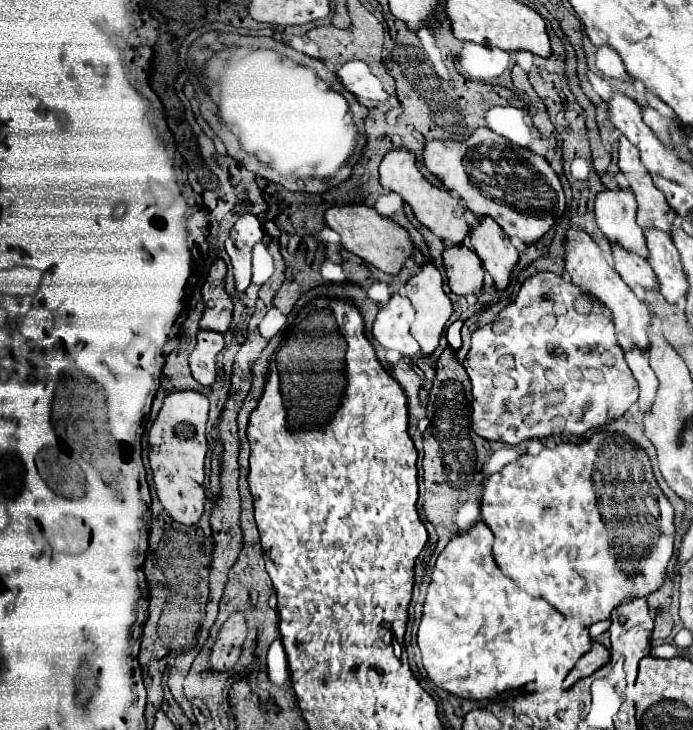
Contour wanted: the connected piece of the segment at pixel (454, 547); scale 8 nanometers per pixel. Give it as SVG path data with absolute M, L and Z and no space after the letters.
M478 521L440 553L418 627L418 647L436 687L464 699L492 701L526 683L564 681L590 647L588 629L534 599L506 577L492 557L492 531Z

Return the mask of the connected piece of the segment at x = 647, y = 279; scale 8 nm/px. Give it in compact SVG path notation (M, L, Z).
M610 243L610 257L614 261L616 271L620 273L620 277L630 285L642 285L644 289L656 289L656 277L652 275L650 265L640 259L640 255L628 255L628 251L620 251L620 247L616 247L616 243Z

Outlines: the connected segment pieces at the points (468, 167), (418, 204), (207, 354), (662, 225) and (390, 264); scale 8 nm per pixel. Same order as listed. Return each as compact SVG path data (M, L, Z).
M480 127L472 131L466 139L442 139L442 141L426 141L424 145L424 167L446 187L456 191L464 205L474 211L478 217L480 215L490 215L508 237L516 237L522 243L534 243L540 239L552 225L554 221L562 215L566 207L566 197L562 183L548 165L548 161L542 155L536 155L528 151L526 147L516 147L508 139L492 133L486 127Z
M396 147L386 153L380 161L380 183L384 189L390 189L398 193L414 211L416 219L426 225L436 237L446 241L446 245L456 245L462 243L468 235L468 221L466 221L466 207L460 203L460 199L452 197L446 189L440 189L432 185L416 167L416 157L408 147Z
M200 329L198 337L196 337L196 347L192 349L188 361L190 361L190 369L194 379L208 387L214 383L216 379L216 355L218 351L222 351L224 341L222 335L216 331L208 331L208 329Z
M624 135L620 137L618 167L624 173L624 177L630 185L630 191L636 197L638 225L640 227L658 227L658 229L664 229L670 233L674 215L668 209L666 197L662 195L662 191L658 191L654 187L650 171L644 167L640 153L636 151L636 147L632 147L632 143L628 143L628 139L624 139Z
M348 203L348 205L332 205L324 213L324 221L340 235L340 243L372 267L396 275L410 255L410 237L398 223L382 217L374 207L368 207L364 203Z

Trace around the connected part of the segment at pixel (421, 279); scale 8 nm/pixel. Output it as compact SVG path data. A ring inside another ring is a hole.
M424 261L420 265L420 271L408 279L408 283L404 287L404 293L410 297L410 301L414 303L414 309L416 309L416 321L412 323L412 335L420 343L420 353L422 355L432 355L436 351L436 347L440 345L440 335L442 335L450 315L452 315L452 303L442 289L440 271L434 269L434 265L430 261Z

